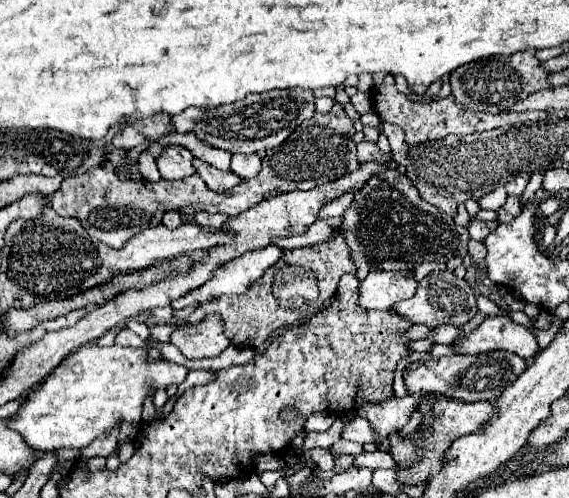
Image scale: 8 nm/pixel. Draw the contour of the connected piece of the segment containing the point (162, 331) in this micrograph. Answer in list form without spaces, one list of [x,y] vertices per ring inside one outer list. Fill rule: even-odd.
[[[154,324],[154,326],[150,326],[150,332],[160,342],[168,342],[170,340],[170,332],[174,332],[174,328],[178,328],[178,326],[176,324]]]

